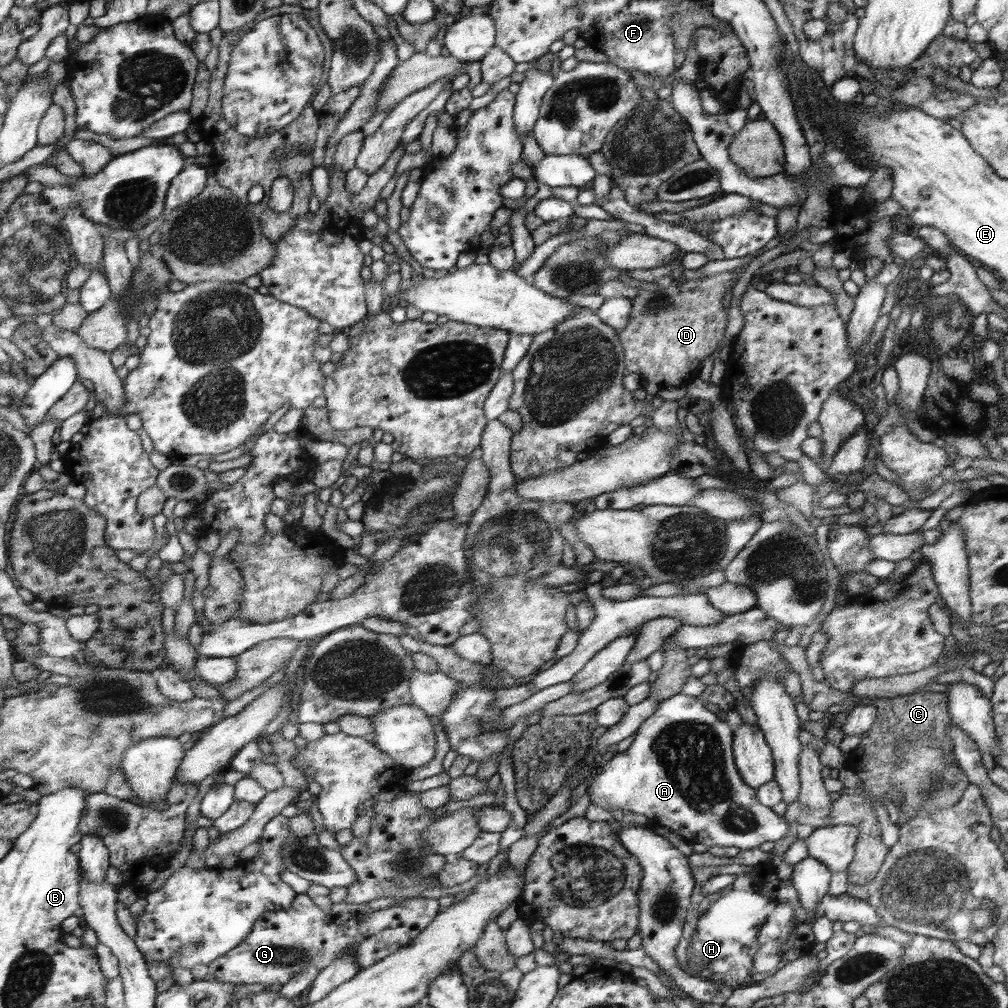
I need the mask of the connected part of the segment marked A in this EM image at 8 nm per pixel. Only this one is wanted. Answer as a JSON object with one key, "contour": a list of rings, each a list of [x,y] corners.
{"contour":[[[676,694],[662,703],[657,704],[656,711],[640,726],[640,729],[635,733],[636,738],[628,750],[625,752],[616,752],[616,755],[610,761],[600,761],[598,768],[593,769],[595,778],[591,781],[585,780],[588,784],[587,792],[590,795],[590,803],[602,806],[610,812],[614,810],[627,810],[636,814],[644,815],[650,822],[658,824],[662,827],[670,829],[670,831],[680,835],[686,841],[692,844],[699,842],[709,846],[736,846],[741,850],[748,850],[759,847],[764,842],[778,842],[786,838],[789,831],[789,824],[783,818],[772,811],[771,807],[764,806],[764,803],[759,801],[758,790],[748,786],[744,782],[739,770],[734,766],[735,760],[732,760],[732,730],[730,726],[722,720],[718,720],[718,716],[714,712],[710,712],[698,697],[686,696],[686,694]]]}

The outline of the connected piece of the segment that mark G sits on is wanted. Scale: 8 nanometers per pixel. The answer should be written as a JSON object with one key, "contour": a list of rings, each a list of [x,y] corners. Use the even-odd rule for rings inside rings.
{"contour":[[[299,893],[288,910],[263,912],[246,940],[231,952],[216,958],[209,965],[209,973],[214,974],[214,978],[220,982],[265,986],[285,984],[308,965],[324,970],[340,953],[344,953],[344,949],[354,953],[359,968],[363,970],[410,945],[435,920],[440,910],[436,898],[410,897],[386,909],[371,910],[359,918],[337,922],[331,916],[326,919],[324,910],[320,910],[312,898],[306,893]]]}

